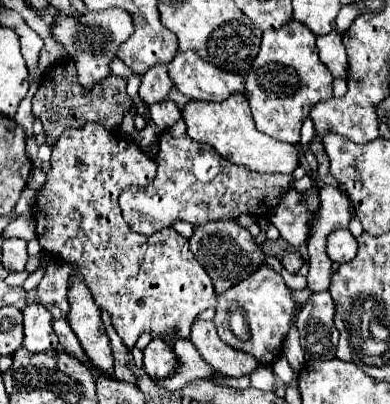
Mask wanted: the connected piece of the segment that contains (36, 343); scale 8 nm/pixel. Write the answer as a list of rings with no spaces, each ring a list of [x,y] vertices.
[[[31,303],[23,309],[23,325],[25,325],[25,339],[23,345],[31,353],[41,353],[57,347],[55,331],[51,329],[53,315],[41,305]]]

